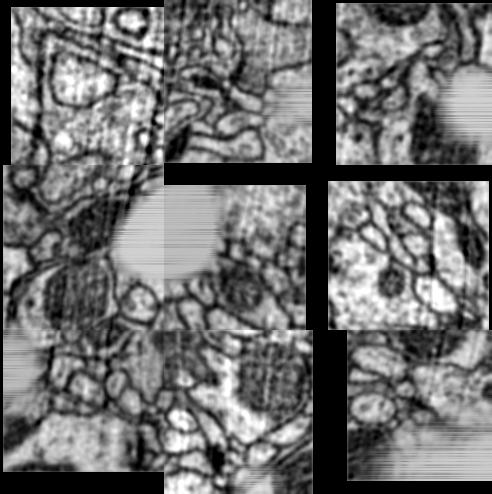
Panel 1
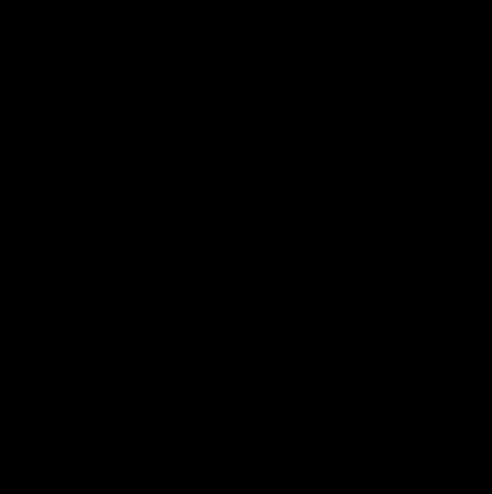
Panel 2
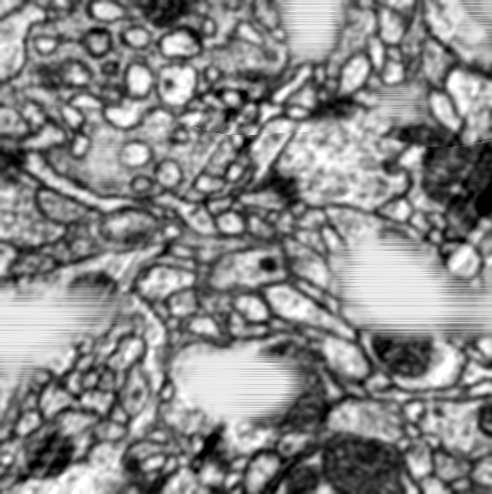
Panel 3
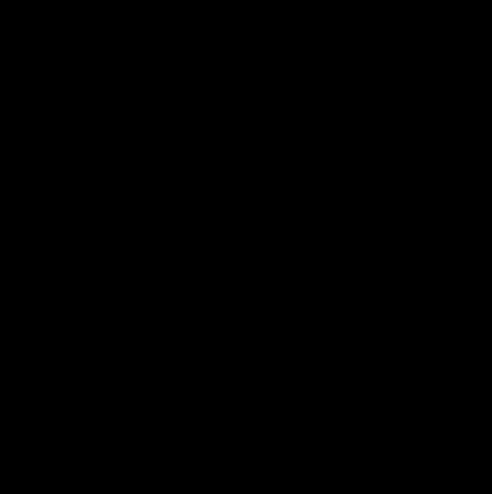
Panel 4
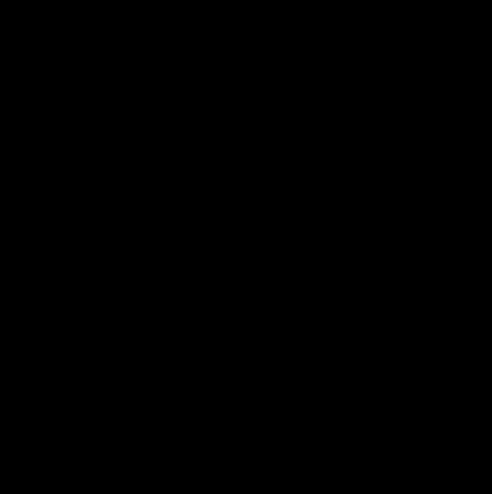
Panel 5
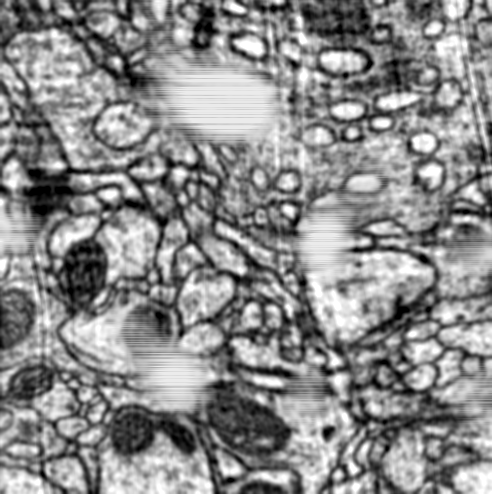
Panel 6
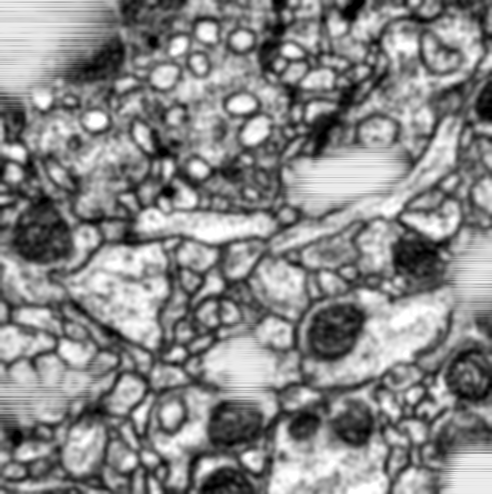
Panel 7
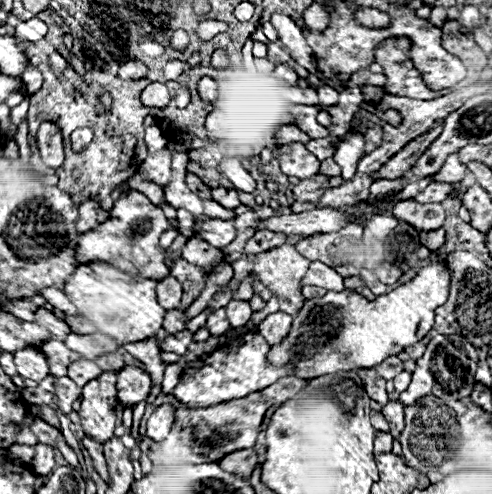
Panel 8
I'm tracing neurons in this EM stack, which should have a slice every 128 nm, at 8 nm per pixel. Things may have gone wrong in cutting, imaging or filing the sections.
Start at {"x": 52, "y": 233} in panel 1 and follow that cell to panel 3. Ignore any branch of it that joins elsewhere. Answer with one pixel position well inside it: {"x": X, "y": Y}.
{"x": 29, "y": 265}

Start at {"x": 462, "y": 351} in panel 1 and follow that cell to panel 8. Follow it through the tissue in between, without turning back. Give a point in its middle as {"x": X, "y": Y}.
{"x": 334, "y": 334}

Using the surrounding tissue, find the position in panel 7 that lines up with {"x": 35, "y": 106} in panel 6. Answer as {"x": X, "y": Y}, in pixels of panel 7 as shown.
{"x": 455, "y": 101}

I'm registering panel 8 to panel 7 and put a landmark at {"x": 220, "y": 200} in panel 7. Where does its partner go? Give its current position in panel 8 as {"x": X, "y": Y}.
{"x": 221, "y": 197}

